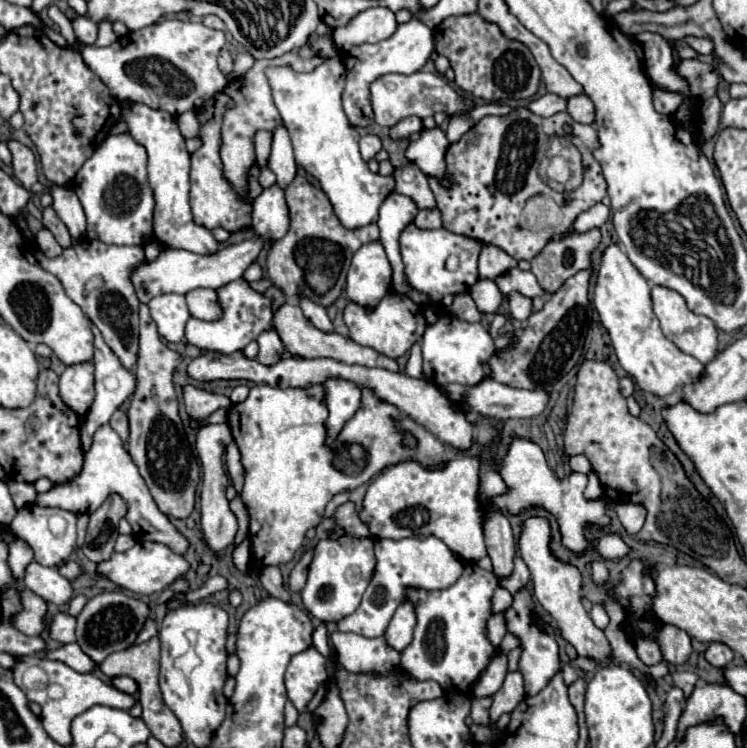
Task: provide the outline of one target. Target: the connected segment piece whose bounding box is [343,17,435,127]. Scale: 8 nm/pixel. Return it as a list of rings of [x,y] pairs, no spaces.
[[[413,19],[399,25],[397,31],[377,43],[377,45],[359,45],[347,51],[345,55],[345,69],[347,69],[347,85],[343,91],[343,109],[347,119],[351,121],[351,125],[355,127],[365,127],[369,123],[373,123],[373,109],[369,103],[369,85],[385,75],[385,73],[405,73],[411,75],[415,71],[419,71],[431,57],[431,53],[435,51],[435,43],[433,43],[433,31],[421,23],[419,19]]]

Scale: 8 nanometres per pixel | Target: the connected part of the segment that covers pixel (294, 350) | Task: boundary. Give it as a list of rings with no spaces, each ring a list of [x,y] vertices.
[[[285,303],[281,309],[275,311],[275,317],[273,317],[273,325],[275,325],[275,331],[279,333],[285,349],[291,353],[291,355],[299,355],[299,357],[305,357],[305,359],[317,359],[317,357],[331,357],[335,361],[341,361],[341,363],[357,363],[357,365],[365,365],[365,367],[383,367],[383,369],[389,369],[389,371],[399,371],[399,365],[395,359],[389,359],[369,347],[363,347],[335,331],[331,333],[323,333],[321,329],[313,327],[313,323],[309,323],[309,319],[305,319],[305,315],[301,313],[301,307],[299,305],[293,305],[293,303]]]

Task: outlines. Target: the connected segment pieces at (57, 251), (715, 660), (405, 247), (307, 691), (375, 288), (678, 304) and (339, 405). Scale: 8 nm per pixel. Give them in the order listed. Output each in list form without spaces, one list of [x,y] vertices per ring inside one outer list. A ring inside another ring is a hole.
[[[41,229],[41,231],[35,235],[35,241],[37,241],[39,249],[41,249],[47,257],[57,257],[57,255],[61,255],[61,251],[63,251],[63,249],[57,245],[55,237],[53,237],[47,229]]]
[[[711,643],[709,649],[705,651],[705,657],[707,661],[713,665],[713,667],[725,667],[731,663],[731,649],[723,643]]]
[[[409,225],[401,233],[399,243],[401,243],[403,265],[405,265],[405,281],[409,283],[409,287],[425,295],[429,303],[439,303],[445,295],[467,293],[473,287],[473,283],[479,279],[477,273],[477,259],[481,251],[479,241],[473,241],[463,235],[453,235],[443,227],[423,231],[417,229],[415,225]],[[449,257],[455,259],[449,261]]]
[[[309,647],[297,655],[287,665],[285,687],[287,697],[293,701],[299,713],[313,713],[327,693],[327,667],[325,657]]]
[[[379,241],[359,247],[347,271],[347,297],[361,307],[375,307],[391,291],[391,263]]]
[[[655,285],[651,289],[651,297],[653,297],[653,311],[655,311],[655,315],[661,323],[661,329],[665,333],[665,337],[669,341],[673,341],[683,353],[693,355],[695,359],[699,359],[703,365],[711,363],[717,355],[717,327],[715,327],[715,323],[709,317],[695,315],[693,311],[689,311],[685,299],[679,293],[675,293],[667,287]]]
[[[329,379],[325,385],[327,397],[327,409],[329,409],[329,417],[327,417],[327,431],[329,431],[329,443],[335,441],[337,433],[341,431],[343,423],[349,421],[355,411],[361,405],[361,391],[359,387],[355,387],[349,381],[339,381],[339,379]]]

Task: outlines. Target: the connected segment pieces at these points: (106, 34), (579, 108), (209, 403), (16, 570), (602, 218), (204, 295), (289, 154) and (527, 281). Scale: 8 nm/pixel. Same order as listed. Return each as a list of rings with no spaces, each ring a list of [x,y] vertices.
[[[101,21],[101,23],[99,23],[99,37],[97,37],[95,45],[97,45],[97,47],[105,47],[105,45],[113,43],[115,39],[117,39],[117,35],[113,33],[111,23],[109,23],[109,21]]]
[[[577,95],[569,99],[567,113],[577,121],[577,123],[593,123],[595,119],[595,107],[593,101],[587,95]]]
[[[193,385],[183,387],[183,403],[185,403],[189,417],[193,417],[193,419],[207,419],[213,411],[231,405],[229,397],[211,393],[205,389],[197,389]]]
[[[15,539],[9,543],[7,565],[9,565],[11,577],[15,581],[21,581],[25,577],[25,569],[31,561],[33,561],[33,551],[29,551],[29,545],[23,539]]]
[[[595,203],[589,211],[581,213],[581,215],[575,219],[573,231],[575,231],[575,233],[585,233],[585,231],[589,231],[589,229],[593,229],[593,227],[601,227],[601,225],[609,219],[609,211],[611,211],[611,209],[609,209],[607,205]]]
[[[213,289],[189,291],[189,295],[185,295],[185,299],[187,299],[191,315],[197,319],[215,321],[221,317],[221,309],[217,305],[217,293]]]
[[[277,127],[273,131],[273,147],[271,147],[271,157],[269,157],[269,169],[277,175],[277,185],[281,189],[285,189],[297,173],[291,139],[289,139],[289,133],[285,127]]]
[[[519,267],[499,275],[495,279],[495,283],[499,285],[503,297],[507,297],[511,291],[517,291],[525,297],[537,297],[537,295],[545,295],[545,291],[541,291],[535,275],[531,271],[521,271]]]

